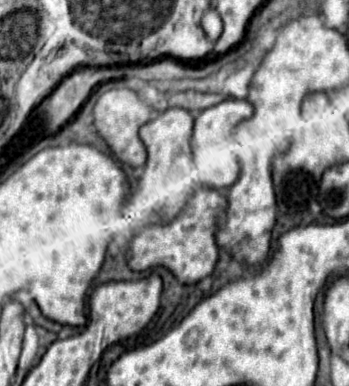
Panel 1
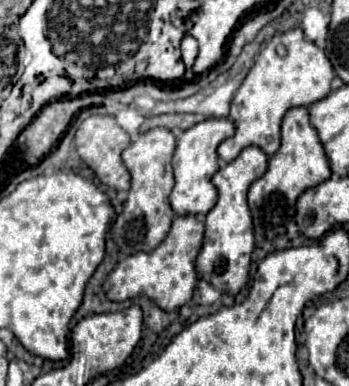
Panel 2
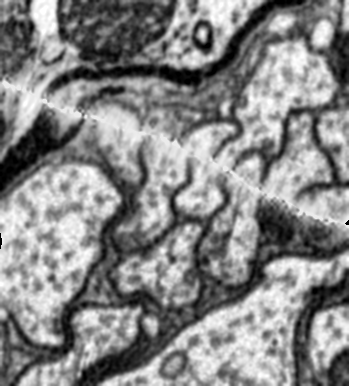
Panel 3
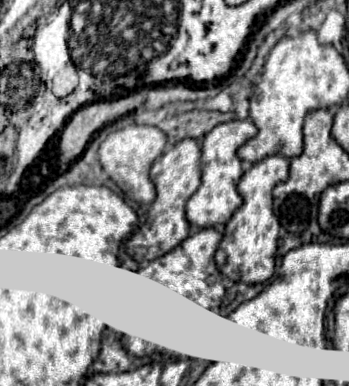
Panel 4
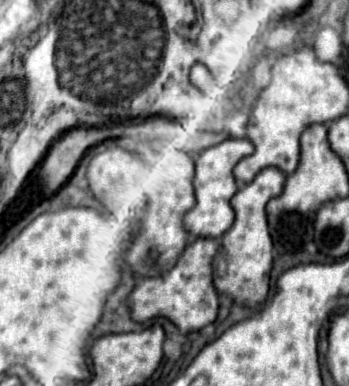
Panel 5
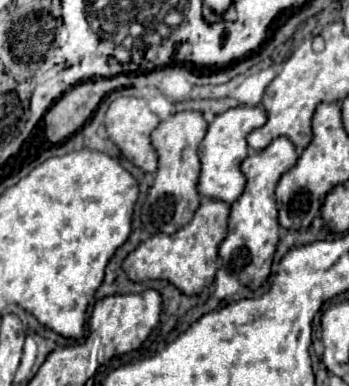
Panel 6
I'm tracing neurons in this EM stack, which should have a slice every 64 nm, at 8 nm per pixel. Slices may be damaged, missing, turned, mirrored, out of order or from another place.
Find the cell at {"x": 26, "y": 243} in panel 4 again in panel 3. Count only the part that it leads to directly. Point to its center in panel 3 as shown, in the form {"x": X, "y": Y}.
{"x": 33, "y": 251}

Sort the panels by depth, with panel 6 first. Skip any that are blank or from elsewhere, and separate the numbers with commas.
6, 2, 1, 5, 3, 4

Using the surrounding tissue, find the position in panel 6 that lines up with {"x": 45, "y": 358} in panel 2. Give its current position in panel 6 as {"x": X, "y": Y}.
{"x": 61, "y": 334}

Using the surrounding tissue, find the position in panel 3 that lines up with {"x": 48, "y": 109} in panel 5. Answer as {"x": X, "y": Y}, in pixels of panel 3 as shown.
{"x": 50, "y": 57}

